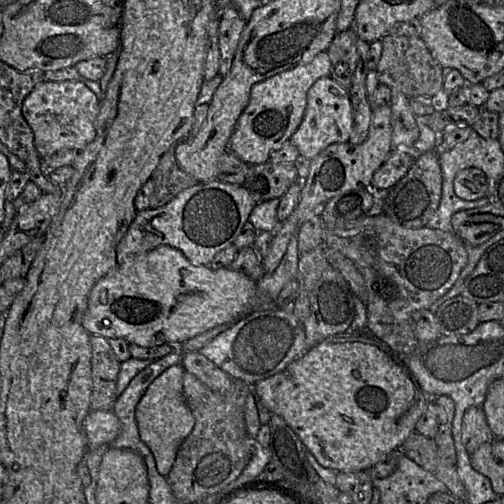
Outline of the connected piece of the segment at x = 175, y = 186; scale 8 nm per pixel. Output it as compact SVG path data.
M171 146L160 158L150 180L154 184L151 207L160 208L169 203L180 192L199 183L194 177L183 171L175 158L174 146Z

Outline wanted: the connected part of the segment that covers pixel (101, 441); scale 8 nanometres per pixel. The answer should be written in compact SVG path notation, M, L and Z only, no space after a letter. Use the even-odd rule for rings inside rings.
M91 410L83 421L83 431L88 450L92 450L109 446L118 437L121 424L112 410Z

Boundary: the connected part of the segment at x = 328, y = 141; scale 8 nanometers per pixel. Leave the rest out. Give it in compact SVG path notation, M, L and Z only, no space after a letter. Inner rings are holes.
M330 76L323 77L309 88L303 120L288 142L297 147L300 156L311 160L332 144L348 142L353 130L353 123L353 110L347 91Z

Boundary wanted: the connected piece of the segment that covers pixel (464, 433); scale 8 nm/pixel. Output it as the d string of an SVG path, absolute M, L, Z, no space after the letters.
M471 406L464 414L461 428L461 442L471 455L480 445L495 439L482 406Z

